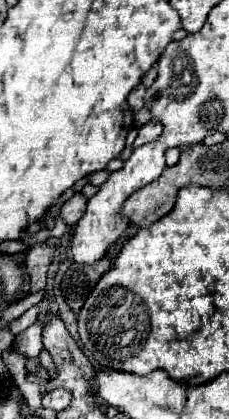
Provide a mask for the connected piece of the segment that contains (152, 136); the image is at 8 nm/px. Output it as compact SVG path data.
M151 120L140 128L140 131L133 143L133 149L156 140L161 133L162 125L160 122L158 122L158 120Z

